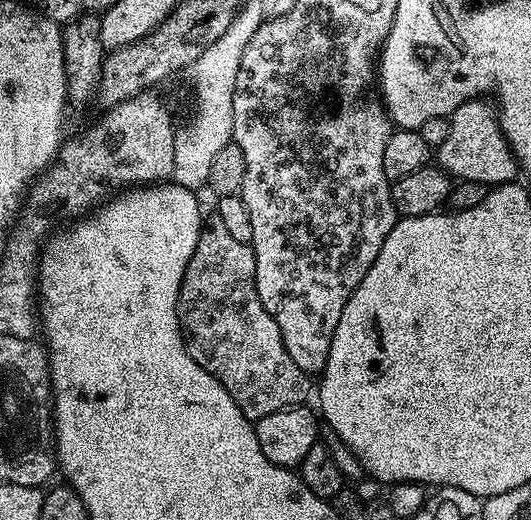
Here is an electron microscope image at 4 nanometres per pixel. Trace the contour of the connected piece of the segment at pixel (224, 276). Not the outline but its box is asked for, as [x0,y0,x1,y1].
[179,214,313,421]

